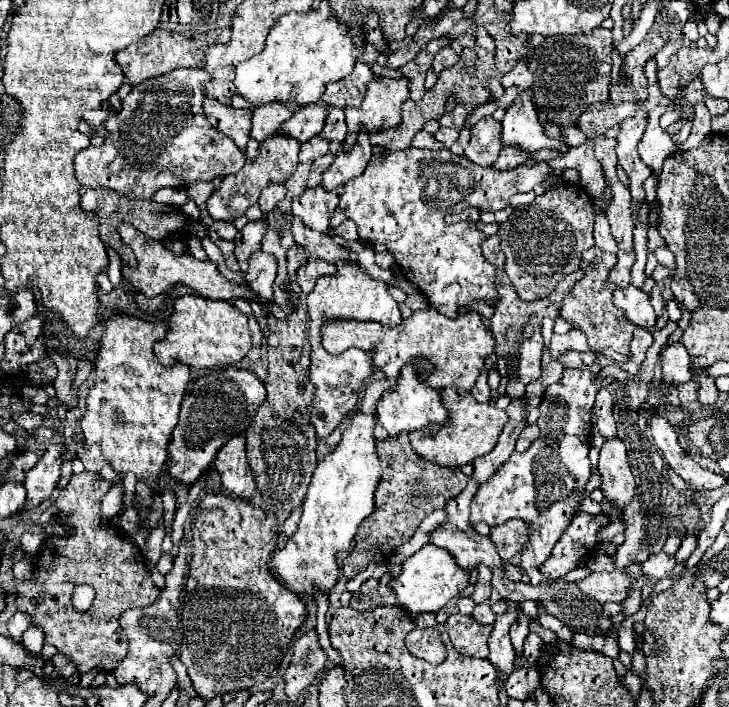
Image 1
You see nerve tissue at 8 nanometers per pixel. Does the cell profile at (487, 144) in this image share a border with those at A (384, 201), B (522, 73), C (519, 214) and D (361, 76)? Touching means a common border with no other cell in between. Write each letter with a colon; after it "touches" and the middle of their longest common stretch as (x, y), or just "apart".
A: touches (475, 163)
B: apart
C: apart
D: apart

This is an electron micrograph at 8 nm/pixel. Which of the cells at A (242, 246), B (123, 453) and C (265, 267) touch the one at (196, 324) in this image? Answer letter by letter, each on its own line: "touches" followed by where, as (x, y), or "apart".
A: apart
B: touches (156, 356)
C: apart

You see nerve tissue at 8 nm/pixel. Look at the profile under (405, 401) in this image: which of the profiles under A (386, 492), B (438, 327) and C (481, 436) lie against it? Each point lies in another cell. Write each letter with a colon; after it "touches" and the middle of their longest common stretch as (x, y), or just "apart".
A: touches (399, 433)
B: touches (424, 374)
C: touches (436, 422)

